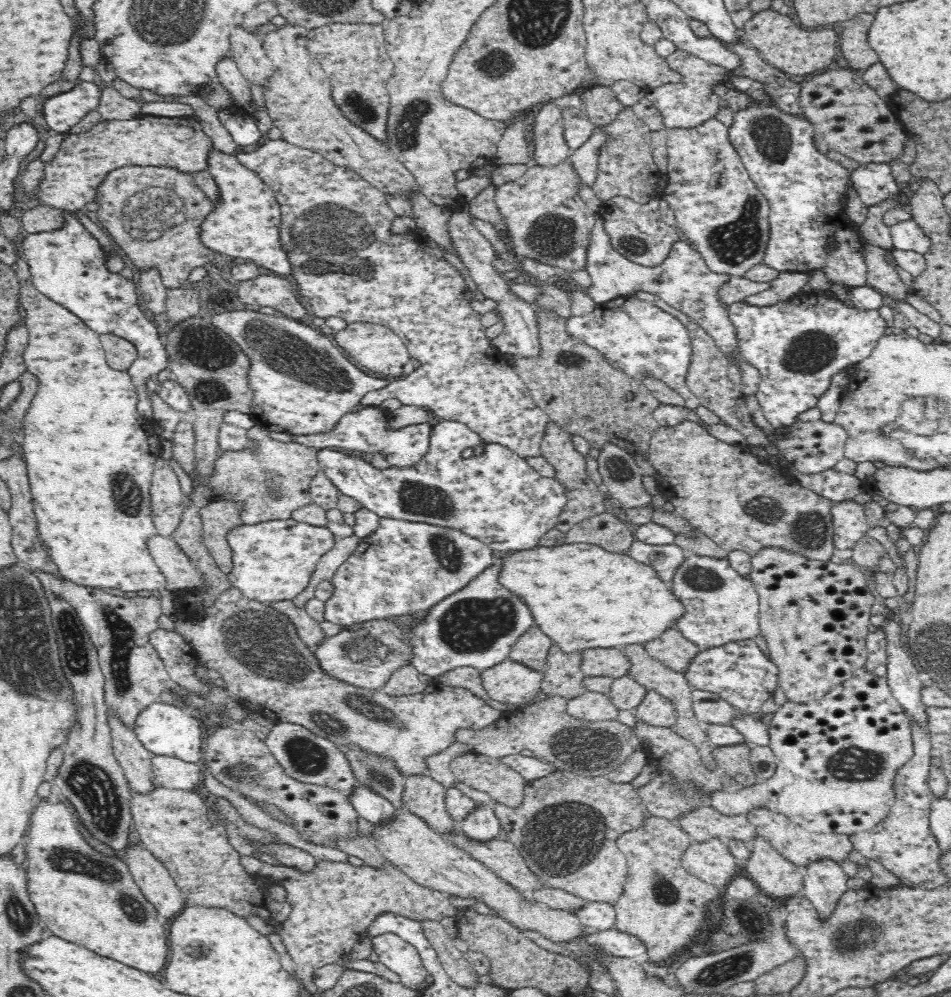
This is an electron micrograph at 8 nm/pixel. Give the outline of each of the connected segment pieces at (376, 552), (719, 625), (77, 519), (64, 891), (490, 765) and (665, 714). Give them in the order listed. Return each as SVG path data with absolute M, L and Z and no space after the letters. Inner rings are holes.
M380 518L377 530L361 540L357 549L331 578L330 582L336 587L336 592L325 603L325 620L346 628L348 625L377 622L388 617L418 615L444 598L463 590L471 580L497 561L495 554L487 544L460 530L424 522Z
M686 554L674 572L670 590L684 605L684 614L674 622L674 628L700 649L754 639L761 634L758 592L753 582L738 574L727 558Z
M20 251L15 263L16 278L20 285L19 300L22 308L26 311L26 317L21 323L25 325L29 332L29 341L22 357L24 357L25 371L30 372L30 374L36 374L36 378L38 378L38 392L36 392L36 396L32 400L32 406L30 406L26 418L24 418L24 454L26 454L28 476L30 476L30 486L32 486L34 512L36 512L36 518L38 518L39 537L48 546L49 549L47 551L53 560L53 564L57 566L59 573L67 581L79 586L97 587L98 589L116 588L123 592L136 592L137 590L155 592L161 597L161 610L163 613L176 621L173 618L174 605L172 605L172 592L166 589L166 579L160 573L160 569L156 566L146 546L146 538L156 535L156 528L154 528L152 518L150 518L150 487L152 474L154 474L157 467L161 452L160 437L152 430L154 423L151 419L136 412L139 396L129 371L114 370L112 367L108 368L108 366L96 368L96 364L98 364L98 333L89 329L72 311L45 297L36 289L31 279L29 266L26 260L23 259Z
M40 802L34 816L32 816L32 828L30 828L30 844L26 846L28 850L28 894L32 898L35 910L38 916L41 918L43 925L48 926L52 931L53 936L62 938L68 942L72 942L78 946L82 946L91 950L94 954L99 956L110 958L116 962L125 964L126 966L138 969L144 973L154 976L157 972L160 972L166 964L166 958L168 958L168 938L166 938L166 920L159 916L152 903L146 900L146 897L142 894L140 887L135 883L134 877L131 875L127 863L122 856L108 857L98 853L92 846L88 845L88 842L82 837L79 829L76 828L74 823L74 816L72 812L68 810L66 803L58 802L58 804L50 804L50 802Z
M470 752L454 758L451 769L464 784L490 795L491 802L516 808L524 800L528 782L500 759Z
M647 689L642 702L634 709L635 717L646 724L672 728L677 721L673 702L659 692Z

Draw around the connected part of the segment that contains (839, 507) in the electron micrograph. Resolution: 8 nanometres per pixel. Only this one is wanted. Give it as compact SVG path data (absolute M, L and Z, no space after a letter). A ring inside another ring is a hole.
M846 500L832 505L833 544L838 550L852 548L868 527L868 520L862 504Z

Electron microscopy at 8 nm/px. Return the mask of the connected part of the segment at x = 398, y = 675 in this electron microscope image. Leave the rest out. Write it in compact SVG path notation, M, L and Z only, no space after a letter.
M406 662L402 669L392 674L380 690L392 696L405 696L422 692L430 681L431 677L420 674L414 665Z

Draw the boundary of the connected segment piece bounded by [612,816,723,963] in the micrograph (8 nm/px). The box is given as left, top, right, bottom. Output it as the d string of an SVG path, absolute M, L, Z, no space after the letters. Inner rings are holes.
M656 816L646 819L641 827L621 834L617 840L618 850L621 850L627 858L628 874L622 886L622 894L612 904L615 912L615 928L619 932L640 938L640 941L646 945L647 960L650 962L666 960L684 948L686 944L690 944L694 936L698 934L700 924L705 922L704 905L718 898L723 892L722 889L692 875L681 865L680 856L690 841L686 832L678 824L671 824L669 819Z

